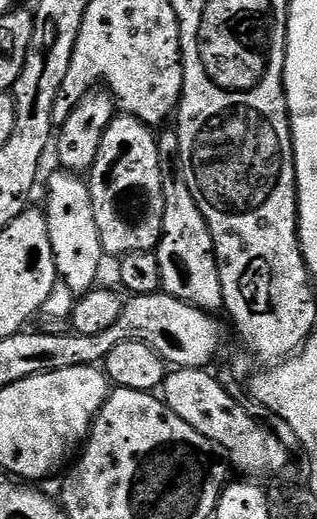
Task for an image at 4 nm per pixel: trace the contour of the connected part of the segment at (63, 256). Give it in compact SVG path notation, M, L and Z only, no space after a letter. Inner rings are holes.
M57 171L46 185L46 205L44 212L48 223L48 239L52 243L52 255L56 263L59 278L71 288L75 295L90 292L99 284L98 272L102 269L104 254L100 243L100 227L96 227L96 211L92 211L92 195L85 176L77 173Z

